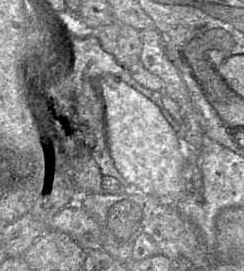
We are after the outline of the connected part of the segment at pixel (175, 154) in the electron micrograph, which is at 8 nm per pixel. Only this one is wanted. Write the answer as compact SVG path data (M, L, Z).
M101 75L95 79L95 90L101 98L104 109L104 124L107 146L118 172L140 192L159 200L177 199L184 190L184 177L189 184L186 166L188 151L156 104L136 91L124 81L112 75Z

